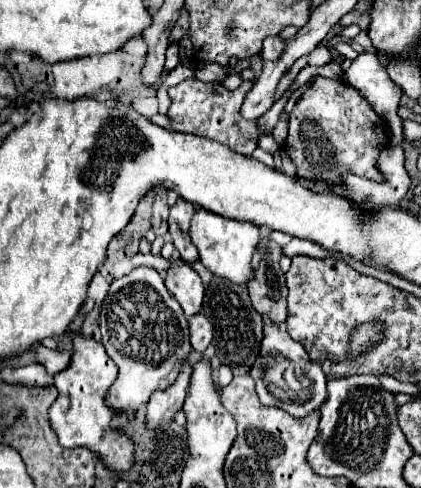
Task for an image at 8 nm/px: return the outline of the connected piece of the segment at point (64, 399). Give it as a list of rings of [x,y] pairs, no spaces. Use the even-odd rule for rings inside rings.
[[[77,333],[73,339],[73,355],[69,367],[55,373],[55,387],[59,391],[59,397],[51,407],[49,419],[63,447],[81,447],[81,445],[89,447],[103,459],[103,463],[109,469],[127,471],[133,463],[133,443],[129,441],[129,437],[119,435],[119,431],[111,427],[111,419],[115,417],[115,413],[103,401],[115,377],[117,377],[117,365],[107,357],[101,341]]]

